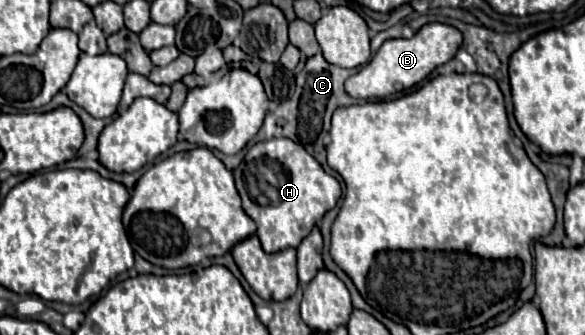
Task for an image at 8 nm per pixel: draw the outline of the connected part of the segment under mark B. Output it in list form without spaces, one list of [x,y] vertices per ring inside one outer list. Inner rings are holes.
[[[428,22],[412,38],[386,40],[380,46],[380,50],[376,52],[376,56],[366,64],[366,68],[362,66],[354,76],[350,76],[346,80],[346,84],[344,84],[346,92],[354,98],[366,98],[366,100],[368,98],[374,98],[374,100],[390,98],[390,96],[394,96],[402,90],[408,90],[408,88],[416,86],[436,66],[452,60],[460,46],[462,46],[462,32],[460,30],[456,30],[448,24]]]

